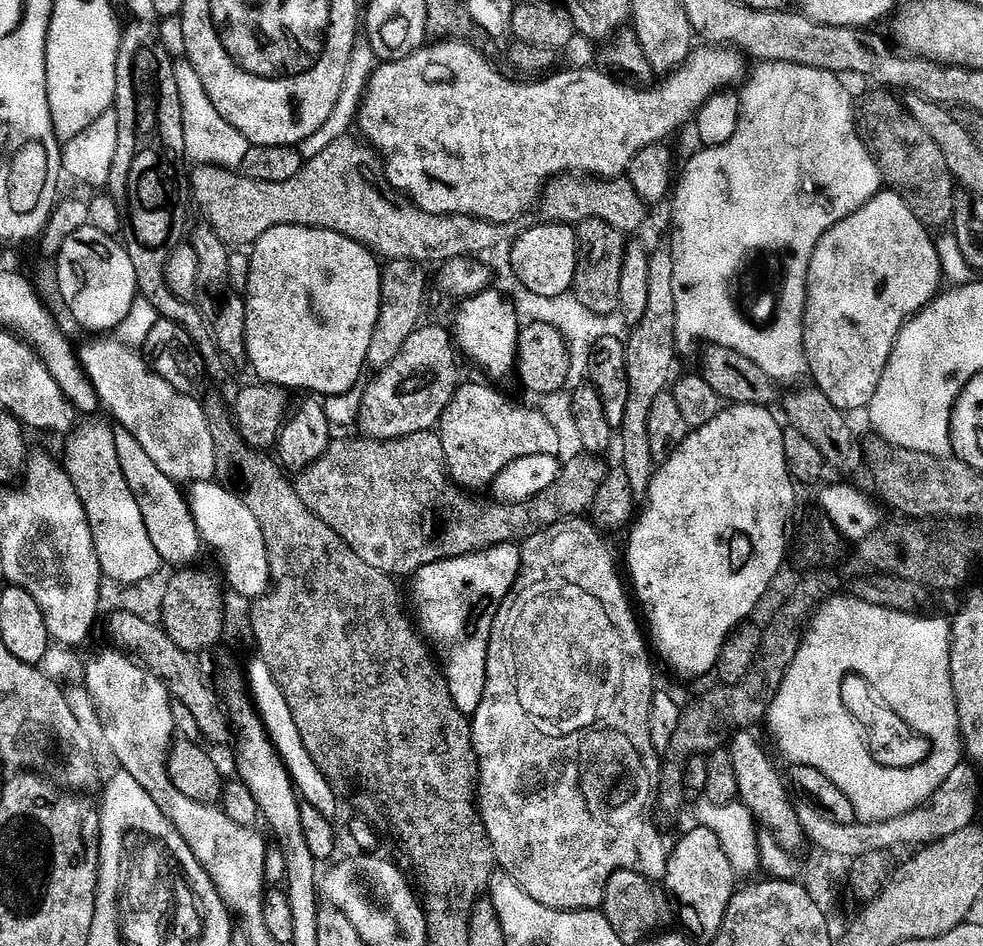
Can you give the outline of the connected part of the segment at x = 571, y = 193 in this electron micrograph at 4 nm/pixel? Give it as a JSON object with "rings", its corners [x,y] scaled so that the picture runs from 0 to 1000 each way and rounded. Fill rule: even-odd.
{"rings":[[[571,184],[556,191],[551,203],[551,211],[552,207],[553,217],[550,218],[549,224],[553,228],[550,229],[554,234],[567,237],[585,239],[592,236],[593,233],[611,233],[621,239],[625,239],[625,243],[636,247],[644,247],[649,244],[655,233],[661,227],[653,208],[644,201],[642,195],[631,188],[599,188],[594,184]]]}

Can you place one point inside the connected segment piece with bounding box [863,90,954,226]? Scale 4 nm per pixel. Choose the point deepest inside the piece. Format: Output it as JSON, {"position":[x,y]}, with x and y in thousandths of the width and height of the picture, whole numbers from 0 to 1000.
{"position":[930,172]}

